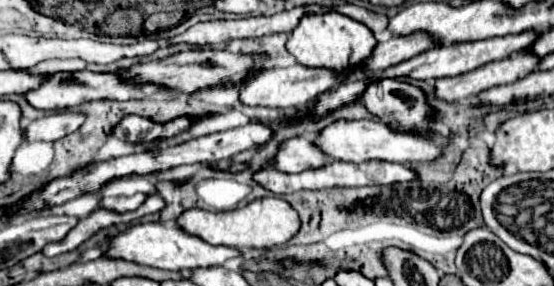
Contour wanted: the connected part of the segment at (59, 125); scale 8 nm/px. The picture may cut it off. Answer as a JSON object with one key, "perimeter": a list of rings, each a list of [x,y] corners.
{"perimeter":[[[51,113],[23,129],[25,141],[57,141],[73,133],[83,123],[81,113]]]}

